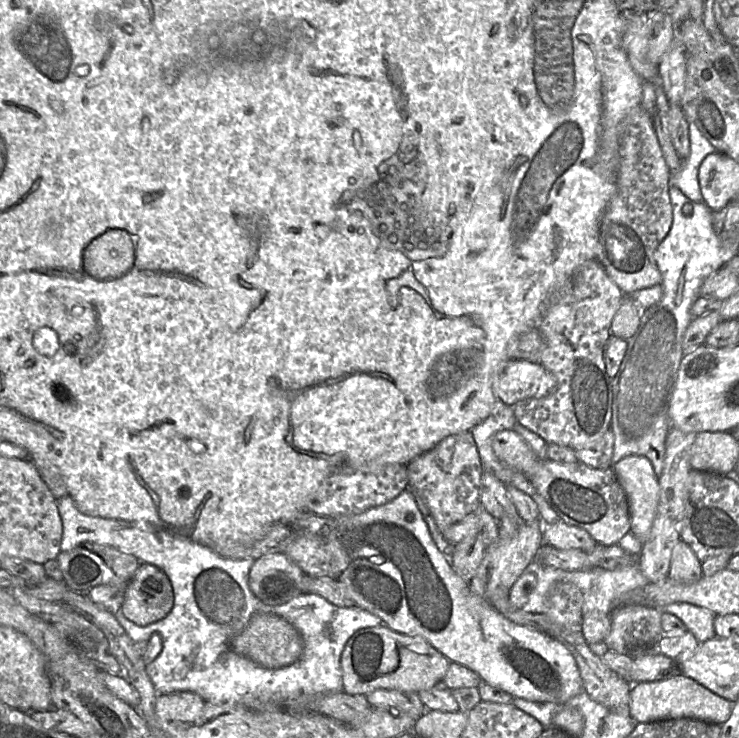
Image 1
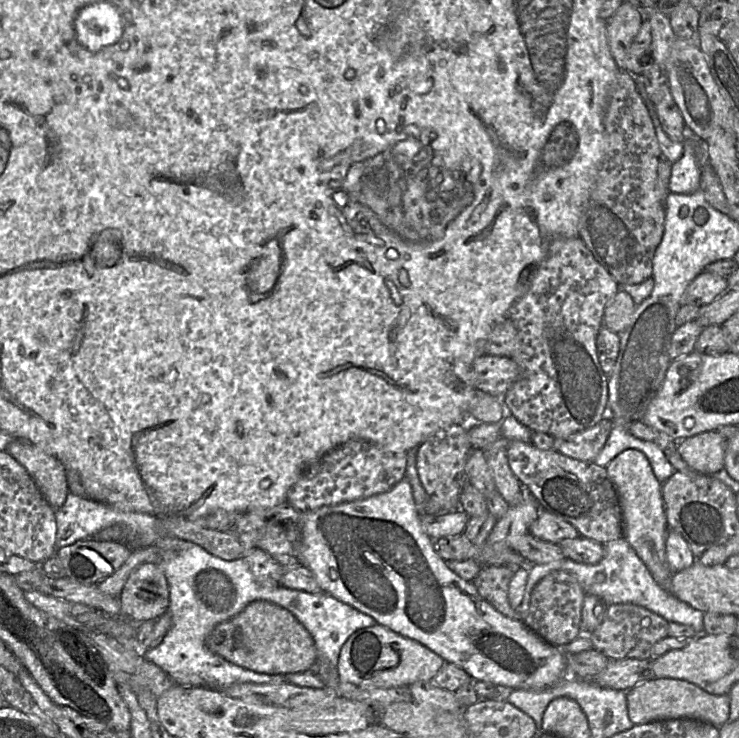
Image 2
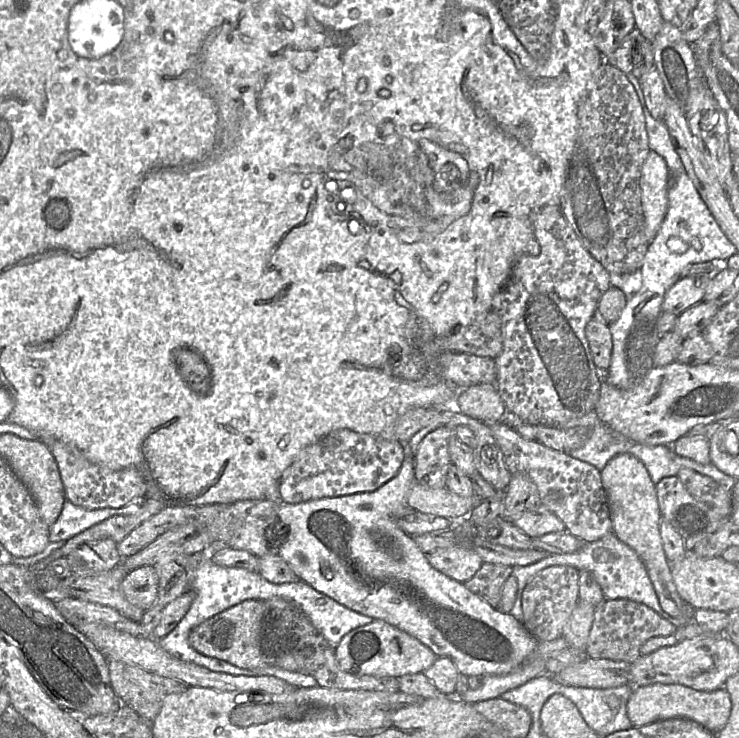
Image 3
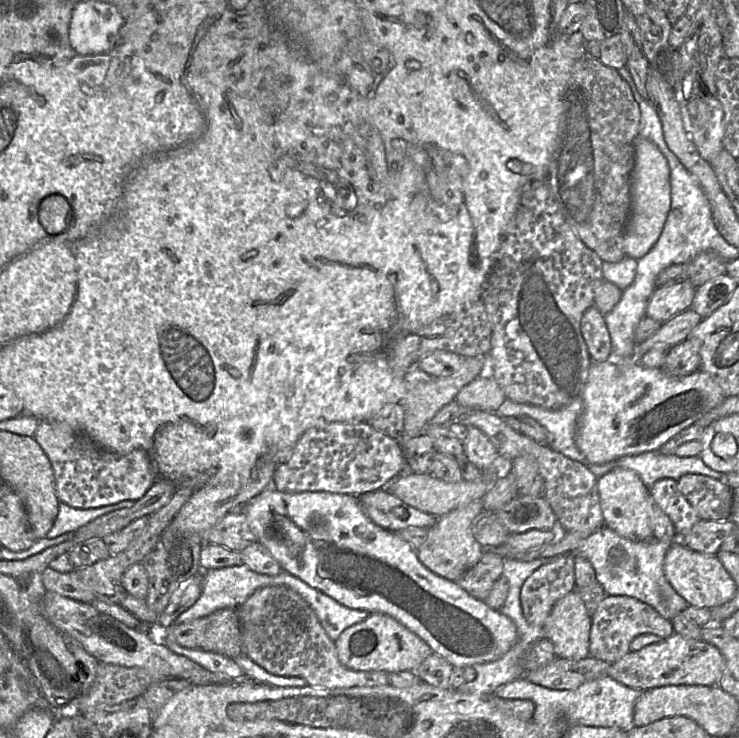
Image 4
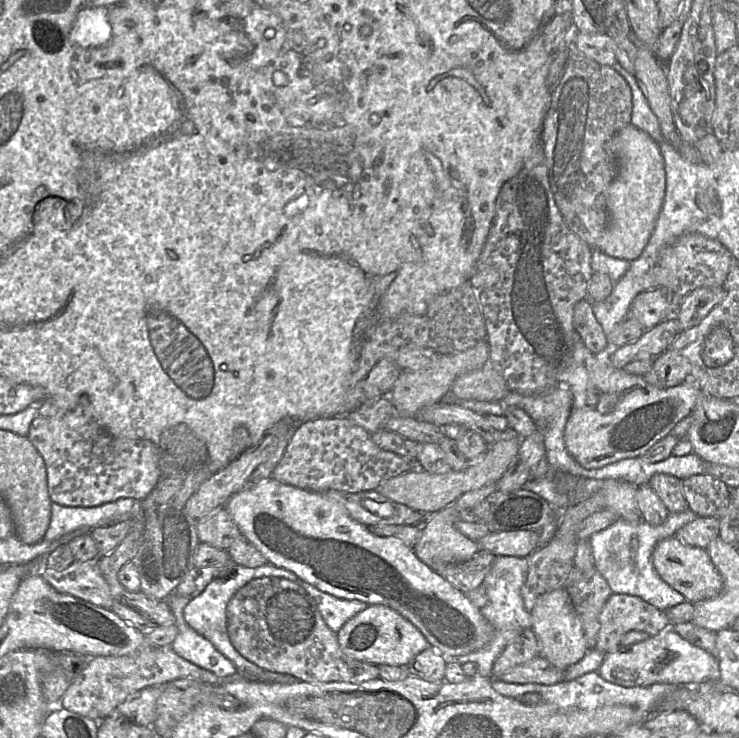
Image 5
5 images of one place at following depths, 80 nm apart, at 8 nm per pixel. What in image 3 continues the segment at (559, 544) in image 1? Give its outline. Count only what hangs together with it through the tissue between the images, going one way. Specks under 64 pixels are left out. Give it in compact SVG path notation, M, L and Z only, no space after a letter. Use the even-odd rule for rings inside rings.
M539 504L526 510L511 522L529 537L540 537L551 532L566 531L564 523L548 508Z

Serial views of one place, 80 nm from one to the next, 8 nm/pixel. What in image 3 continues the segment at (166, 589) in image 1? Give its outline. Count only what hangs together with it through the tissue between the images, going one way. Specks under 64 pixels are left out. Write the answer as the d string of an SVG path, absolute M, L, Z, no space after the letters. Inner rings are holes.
M144 565L126 574L121 589L126 599L146 611L158 595L159 576L152 565Z

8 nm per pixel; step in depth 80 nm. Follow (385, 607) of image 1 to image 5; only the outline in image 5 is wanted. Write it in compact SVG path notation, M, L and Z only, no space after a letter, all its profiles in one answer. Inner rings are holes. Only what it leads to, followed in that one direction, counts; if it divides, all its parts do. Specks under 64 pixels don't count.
M270 477L259 481L256 485L249 489L232 495L223 507L237 524L242 535L261 552L269 564L287 569L295 573L302 580L317 587L319 590L337 598L359 600L367 603L368 605L381 604L394 609L413 623L426 637L430 646L441 653L446 658L447 662L458 661L458 658L482 649L492 640L494 636L493 625L483 616L480 609L468 599L465 593L455 588L437 572L432 570L427 564L421 561L412 548L406 546L397 538L374 535L368 530L366 525L352 519L342 504L328 498L321 492L291 486Z

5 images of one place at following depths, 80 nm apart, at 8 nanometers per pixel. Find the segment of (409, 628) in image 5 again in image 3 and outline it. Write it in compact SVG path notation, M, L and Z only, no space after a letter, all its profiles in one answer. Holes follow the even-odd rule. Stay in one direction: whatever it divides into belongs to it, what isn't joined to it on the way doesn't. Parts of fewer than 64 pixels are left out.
M383 621L371 623L347 633L335 648L340 668L355 676L393 677L423 673L438 658L433 651L410 634Z

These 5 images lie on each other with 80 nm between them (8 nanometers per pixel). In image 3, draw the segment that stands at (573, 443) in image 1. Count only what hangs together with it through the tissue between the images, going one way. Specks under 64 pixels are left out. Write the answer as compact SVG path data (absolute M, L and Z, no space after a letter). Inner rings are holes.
M546 205L532 215L536 240L540 245L537 256L522 255L493 301L492 310L502 321L501 353L494 358L496 387L507 412L531 426L567 428L570 421L594 411L606 379L595 365L586 338L587 323L597 315L602 295L611 286L609 272L585 249L566 220L561 207Z

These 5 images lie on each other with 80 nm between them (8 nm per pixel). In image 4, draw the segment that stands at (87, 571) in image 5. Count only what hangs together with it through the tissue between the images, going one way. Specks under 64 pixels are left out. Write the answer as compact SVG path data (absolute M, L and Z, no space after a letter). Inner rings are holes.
M47 567L42 573L42 582L46 591L55 592L67 598L84 603L92 603L96 600L94 592L81 580L78 571L81 568L74 568L73 571L61 573Z

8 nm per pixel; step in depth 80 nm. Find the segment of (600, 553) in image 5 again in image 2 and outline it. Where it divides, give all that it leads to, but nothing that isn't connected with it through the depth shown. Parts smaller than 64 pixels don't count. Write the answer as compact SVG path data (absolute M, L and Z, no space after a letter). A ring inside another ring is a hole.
M623 537L604 543L603 547L603 557L596 564L579 563L569 558L552 562L556 562L556 565L559 565L561 568L559 571L565 571L573 575L579 582L584 594L598 596L607 606L613 604L642 606L663 617L668 622L688 625L698 635L704 634L704 613L678 600L667 590L659 586L635 550Z

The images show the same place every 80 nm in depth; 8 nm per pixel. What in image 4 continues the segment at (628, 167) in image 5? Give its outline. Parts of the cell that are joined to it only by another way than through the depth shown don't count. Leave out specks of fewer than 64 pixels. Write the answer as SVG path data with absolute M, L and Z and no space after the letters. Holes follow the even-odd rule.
M638 135L631 177L631 212L623 235L626 257L640 259L659 238L670 208L670 172L666 158L650 140Z

